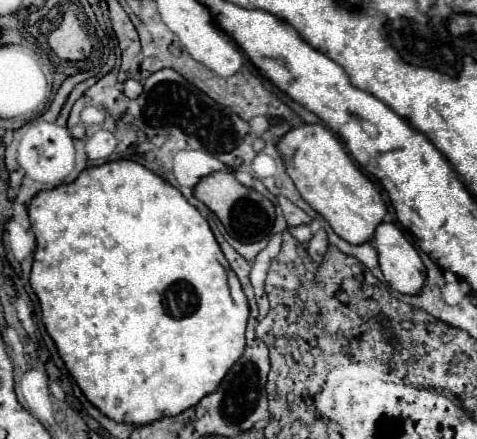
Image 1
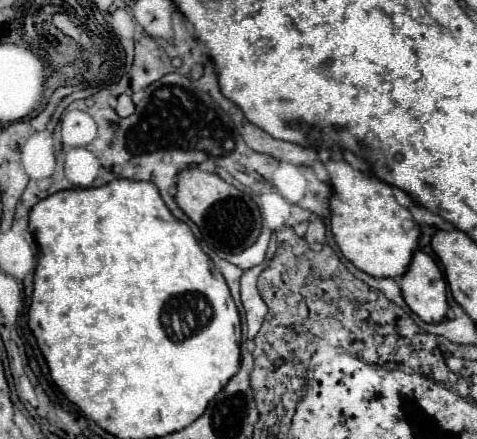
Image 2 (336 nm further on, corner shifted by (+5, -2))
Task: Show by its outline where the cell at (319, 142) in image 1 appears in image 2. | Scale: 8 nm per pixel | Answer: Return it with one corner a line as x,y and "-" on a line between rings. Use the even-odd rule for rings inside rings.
344,160
326,162
326,170
332,178
332,234
342,254
356,268
374,278
400,278
406,274
418,250
420,226
414,224
412,214
396,202
392,188
386,182
364,176

